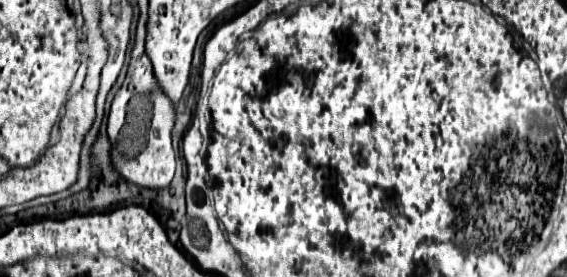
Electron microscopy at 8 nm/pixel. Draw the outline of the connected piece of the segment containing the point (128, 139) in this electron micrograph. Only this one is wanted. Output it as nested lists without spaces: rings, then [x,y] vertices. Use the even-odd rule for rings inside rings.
[[[143,25],[143,33],[141,31],[137,33],[135,47],[131,51],[127,77],[113,99],[109,121],[107,121],[107,137],[111,143],[113,167],[119,171],[119,175],[127,183],[159,191],[159,189],[169,187],[173,173],[175,173],[175,153],[171,147],[171,129],[173,129],[175,115],[171,109],[171,101],[157,87],[151,61],[147,55],[143,55],[143,43],[145,43],[145,25]],[[133,99],[141,103],[131,105]],[[131,109],[133,111],[141,109],[141,117],[139,115],[131,117]],[[143,113],[147,113],[147,119]]]

